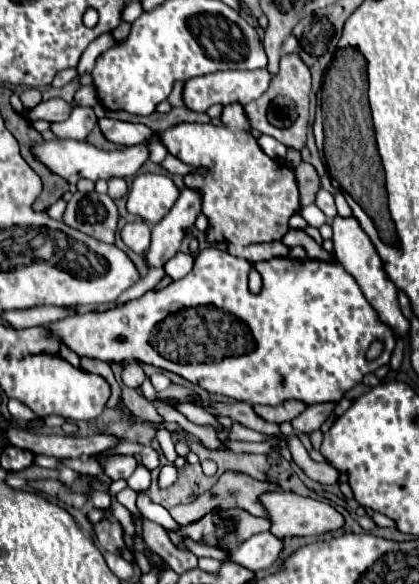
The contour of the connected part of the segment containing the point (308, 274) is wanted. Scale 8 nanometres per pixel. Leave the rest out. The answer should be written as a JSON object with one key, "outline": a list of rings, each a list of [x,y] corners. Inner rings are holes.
{"outline":[[[209,246],[195,258],[193,270],[185,278],[171,282],[167,288],[149,290],[145,296],[107,312],[75,314],[73,318],[51,322],[47,332],[61,344],[69,346],[79,358],[99,358],[105,362],[137,360],[153,364],[199,384],[207,392],[223,394],[251,406],[275,406],[277,402],[291,398],[301,400],[307,406],[339,402],[343,394],[359,384],[367,372],[375,372],[389,364],[395,336],[389,326],[379,322],[377,312],[369,306],[353,276],[339,262],[273,258],[253,266],[263,278],[263,290],[257,296],[247,288],[251,264],[225,250]],[[373,340],[383,342],[385,348],[377,360],[369,362],[365,354]]]}

